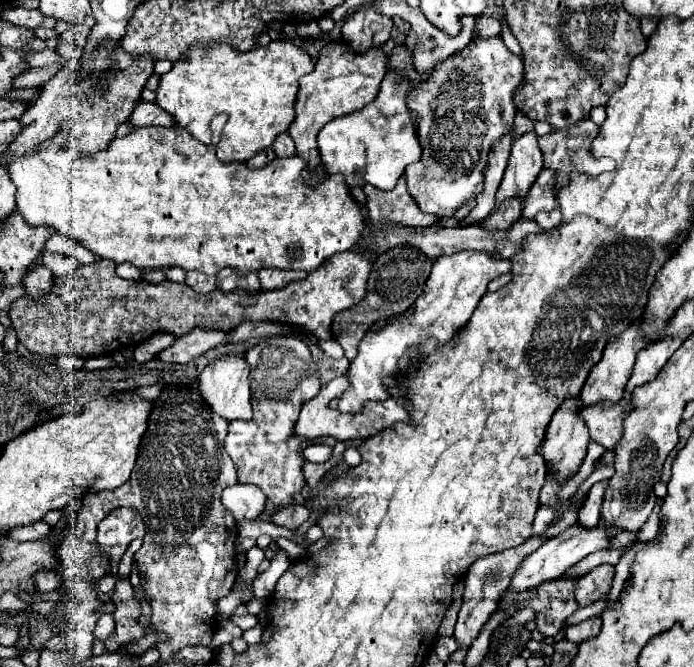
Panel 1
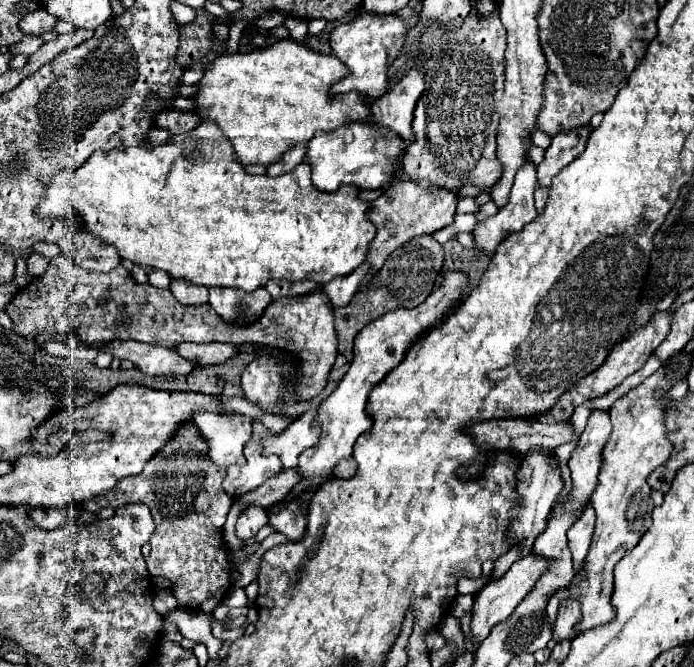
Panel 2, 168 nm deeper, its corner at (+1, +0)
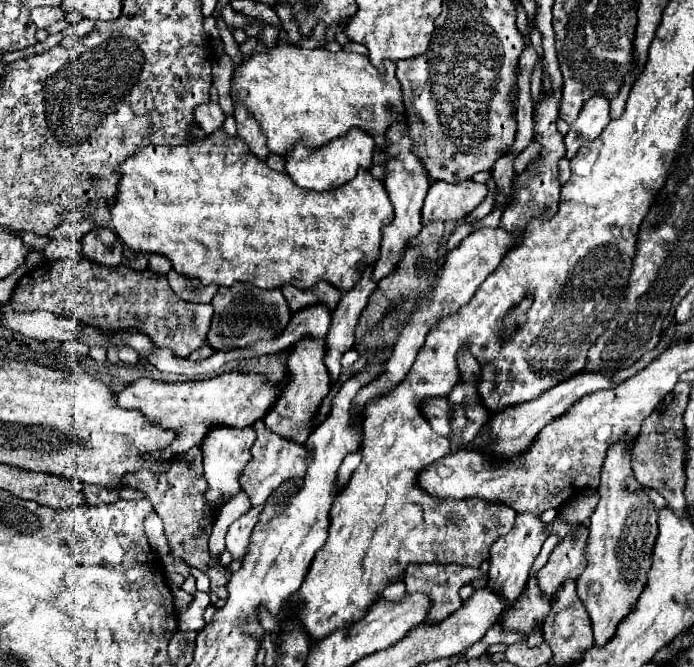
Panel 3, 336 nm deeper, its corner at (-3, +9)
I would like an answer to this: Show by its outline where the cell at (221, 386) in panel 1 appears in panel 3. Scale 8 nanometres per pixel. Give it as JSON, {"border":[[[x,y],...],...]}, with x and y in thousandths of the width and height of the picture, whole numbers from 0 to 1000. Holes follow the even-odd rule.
{"border":[[[305,639],[300,645],[300,651],[291,660],[291,678],[294,678],[294,717],[300,723],[300,735],[297,735],[297,753],[305,756],[308,762],[303,765],[303,777],[314,774],[314,762],[320,753],[329,753],[334,744],[340,744],[346,738],[346,726],[343,726],[343,714],[349,711],[352,699],[363,690],[360,684],[360,672],[366,666],[369,657],[369,645],[366,639],[354,639],[354,642],[334,642],[334,639]]]}

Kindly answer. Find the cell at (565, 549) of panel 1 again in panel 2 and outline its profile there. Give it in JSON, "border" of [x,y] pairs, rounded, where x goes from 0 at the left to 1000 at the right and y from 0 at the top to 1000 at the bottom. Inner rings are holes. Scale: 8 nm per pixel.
{"border":[[[761,832],[761,835],[749,838],[749,841],[744,841],[723,868],[706,871],[697,883],[692,883],[686,889],[683,907],[680,907],[680,931],[677,931],[677,958],[680,958],[680,964],[686,970],[697,961],[697,955],[703,955],[703,946],[712,937],[723,934],[726,928],[732,928],[732,922],[738,922],[744,907],[755,898],[755,892],[764,886],[764,880],[772,874],[772,868],[790,853],[790,847],[793,844],[787,838],[778,838],[772,832]]]}

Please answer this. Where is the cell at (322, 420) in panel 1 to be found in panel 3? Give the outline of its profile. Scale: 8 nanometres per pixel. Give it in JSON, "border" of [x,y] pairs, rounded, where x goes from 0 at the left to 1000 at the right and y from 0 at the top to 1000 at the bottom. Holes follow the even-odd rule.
{"border":[[[369,630],[366,642],[372,654],[363,669],[363,690],[349,708],[346,729],[357,741],[363,759],[375,759],[383,753],[386,741],[392,741],[392,735],[398,735],[406,723],[432,717],[432,711],[438,711],[438,705],[444,702],[444,690],[450,687],[450,675],[441,666],[421,663],[415,657],[403,657],[403,651],[395,651],[389,642],[383,642],[380,630]]]}

